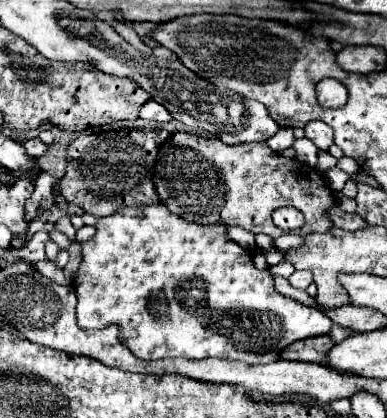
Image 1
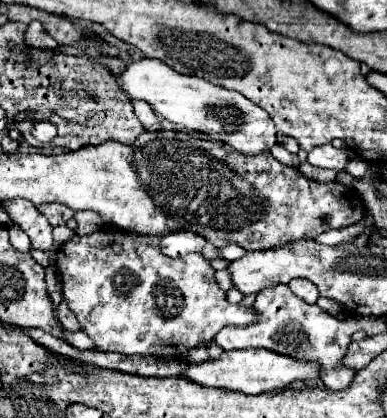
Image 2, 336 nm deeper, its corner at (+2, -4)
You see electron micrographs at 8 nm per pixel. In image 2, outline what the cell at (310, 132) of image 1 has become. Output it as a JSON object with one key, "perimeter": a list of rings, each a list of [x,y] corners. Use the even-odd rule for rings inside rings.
{"perimeter":[[[323,144],[309,152],[309,164],[319,166],[319,168],[343,170],[347,164],[347,154],[345,154],[345,150],[335,148],[333,144]]]}

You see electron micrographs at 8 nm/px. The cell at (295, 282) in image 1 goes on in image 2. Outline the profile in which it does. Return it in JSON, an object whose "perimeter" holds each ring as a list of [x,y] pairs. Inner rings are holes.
{"perimeter":[[[295,278],[289,282],[289,288],[293,294],[297,294],[301,300],[305,300],[307,304],[315,304],[317,298],[319,298],[319,292],[317,292],[317,286],[311,284],[309,280],[305,278]]]}

